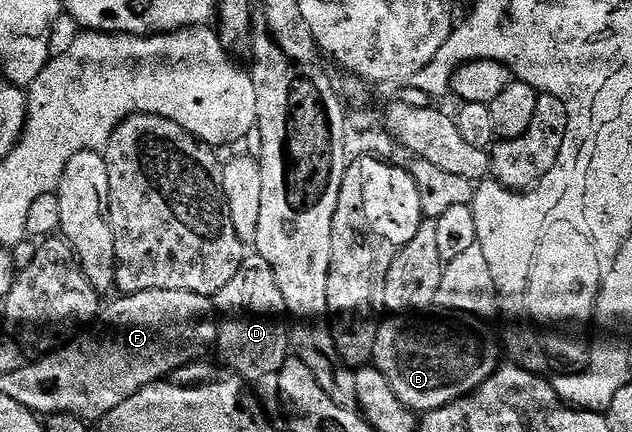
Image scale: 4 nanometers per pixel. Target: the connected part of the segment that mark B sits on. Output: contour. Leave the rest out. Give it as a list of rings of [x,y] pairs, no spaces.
[[[458,310],[433,313],[393,316],[390,322],[382,321],[377,328],[372,365],[387,376],[387,384],[395,388],[395,396],[414,412],[438,410],[465,398],[478,390],[502,361],[488,321],[478,321]]]

